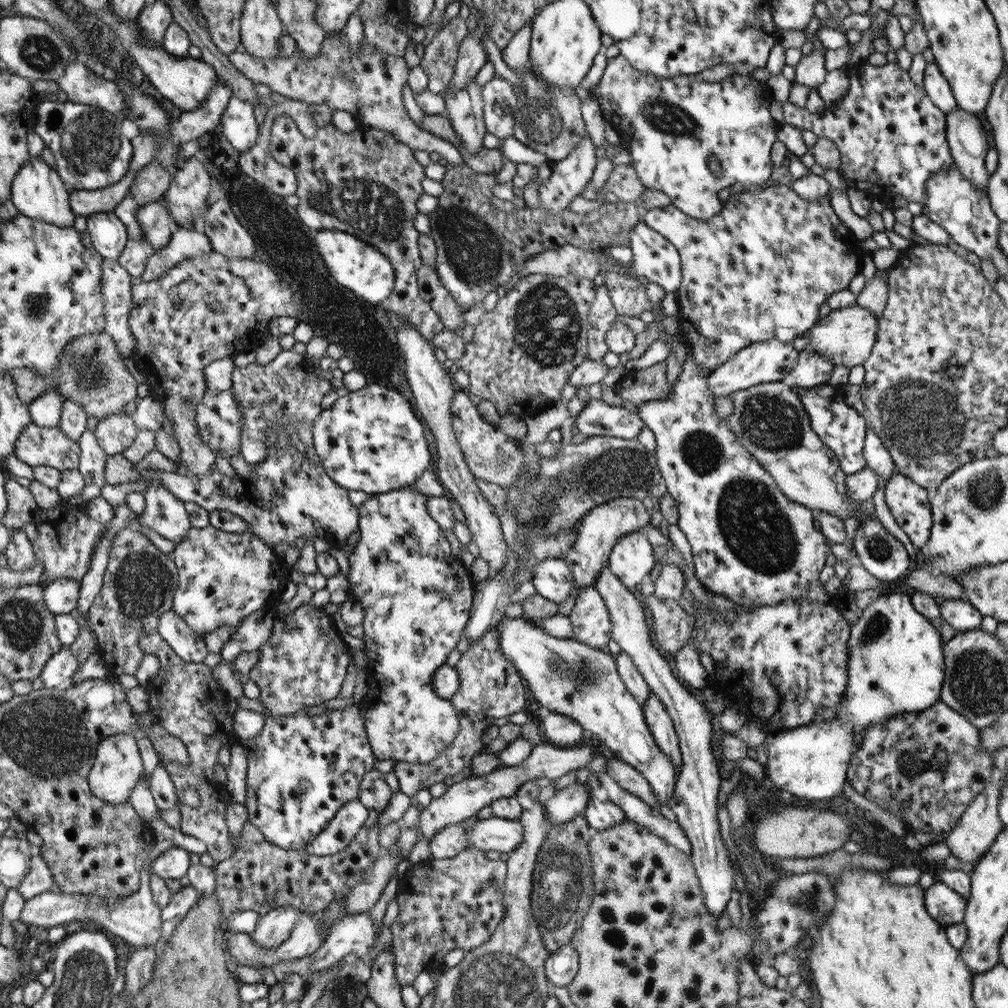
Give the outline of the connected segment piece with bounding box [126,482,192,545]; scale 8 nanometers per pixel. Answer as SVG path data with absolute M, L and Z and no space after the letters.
M151 482L145 496L145 510L130 519L126 527L138 528L142 532L154 532L174 544L182 539L192 528L184 501L175 497L162 483Z

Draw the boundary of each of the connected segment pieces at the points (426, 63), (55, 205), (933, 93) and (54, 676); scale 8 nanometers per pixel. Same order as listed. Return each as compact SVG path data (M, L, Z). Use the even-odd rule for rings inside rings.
M460 16L450 19L450 23L436 35L425 48L421 67L428 74L427 89L434 94L442 94L451 84L459 46L467 35L465 20Z
M30 157L30 160L21 168L13 182L12 202L19 215L50 223L58 227L72 227L74 211L70 210L68 192L62 184L61 175L54 171L42 157Z
M935 62L926 65L923 83L930 100L944 114L960 109L949 82L944 78Z
M62 647L56 654L50 657L44 672L41 674L44 688L58 690L70 685L70 682L78 671L79 660L72 654L69 647Z

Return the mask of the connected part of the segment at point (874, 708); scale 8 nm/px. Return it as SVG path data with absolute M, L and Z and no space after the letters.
M906 592L882 594L863 611L858 621L851 625L847 638L848 688L844 694L844 704L838 708L836 718L831 721L814 721L800 725L794 730L770 734L765 741L768 750L768 765L764 768L774 788L800 796L815 803L840 799L848 767L862 743L862 733L868 726L886 722L894 715L902 713L922 713L940 701L940 690L945 678L945 658L942 637L911 603Z

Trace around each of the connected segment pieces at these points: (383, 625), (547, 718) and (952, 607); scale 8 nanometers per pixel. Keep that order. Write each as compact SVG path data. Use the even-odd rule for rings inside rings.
M413 485L374 494L358 507L360 540L353 551L348 552L349 598L362 603L365 612L363 640L368 660L368 693L358 706L365 710L366 731L379 760L432 762L450 747L461 727L453 704L434 690L433 678L434 671L445 665L448 654L456 648L471 617L472 580L466 576L466 565L452 556L444 532L430 514L429 497Z
M543 712L539 721L544 728L544 734L555 746L572 746L584 739L585 730L581 723L562 714Z
M939 599L941 617L953 626L956 632L981 628L983 614L968 600Z

